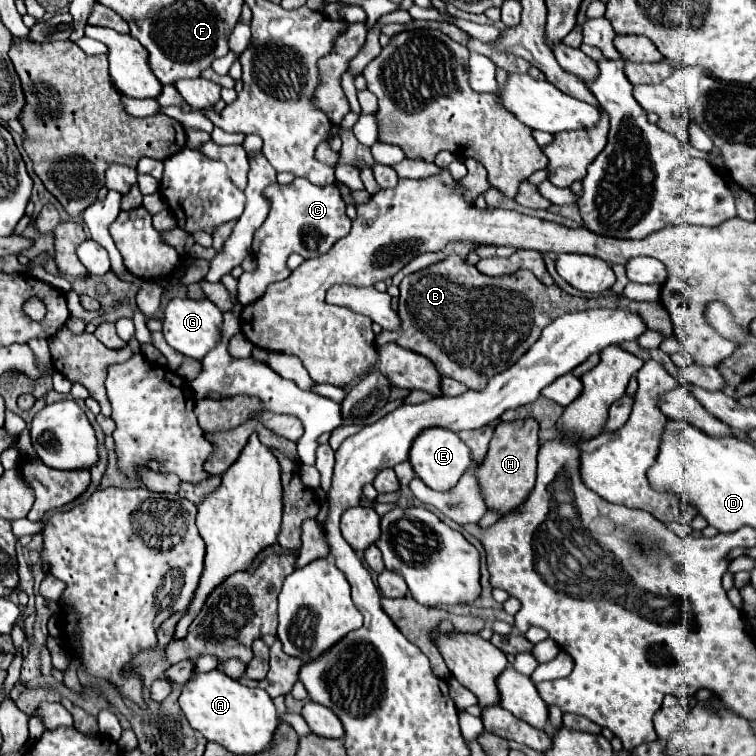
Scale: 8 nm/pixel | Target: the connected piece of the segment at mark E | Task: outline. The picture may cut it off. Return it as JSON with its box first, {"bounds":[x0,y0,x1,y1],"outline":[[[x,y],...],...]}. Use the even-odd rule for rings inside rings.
{"bounds":[409,427,471,491],"outline":[[[431,427],[431,429],[423,429],[419,433],[419,437],[413,441],[411,451],[409,451],[409,461],[411,461],[417,477],[423,479],[425,485],[429,485],[431,489],[445,491],[445,489],[457,485],[459,477],[465,473],[467,465],[471,463],[471,453],[467,449],[467,445],[459,439],[457,433],[447,431],[443,427]]]}

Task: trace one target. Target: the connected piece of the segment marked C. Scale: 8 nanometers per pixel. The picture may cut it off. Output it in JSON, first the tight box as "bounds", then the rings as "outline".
{"bounds":[239,179,351,305],"outline":[[[297,179],[291,185],[271,185],[271,189],[267,189],[267,197],[271,197],[271,211],[253,241],[257,269],[239,277],[239,299],[243,305],[257,301],[265,293],[267,285],[289,275],[285,261],[291,253],[299,253],[305,259],[319,257],[351,231],[351,219],[345,213],[345,201],[337,185],[317,187],[307,179]]]}

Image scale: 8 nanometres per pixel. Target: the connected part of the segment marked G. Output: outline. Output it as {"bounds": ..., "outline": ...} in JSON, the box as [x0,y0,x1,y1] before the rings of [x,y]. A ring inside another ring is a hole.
{"bounds":[163,299,223,359],"outline":[[[171,299],[163,313],[163,335],[165,341],[183,355],[193,359],[203,359],[221,341],[223,311],[209,299]]]}

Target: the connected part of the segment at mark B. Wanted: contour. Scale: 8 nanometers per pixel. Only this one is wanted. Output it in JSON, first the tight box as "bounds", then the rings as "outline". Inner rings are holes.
{"bounds":[375,257,631,389],"outline":[[[449,257],[407,275],[399,289],[403,329],[399,333],[381,331],[375,337],[377,347],[393,341],[421,353],[433,361],[439,375],[473,389],[483,389],[489,377],[511,367],[539,339],[541,331],[563,313],[601,307],[627,309],[631,303],[619,295],[597,299],[573,297],[557,285],[543,285],[527,271],[515,273],[515,277],[487,277],[459,257]],[[483,289],[491,289],[491,293],[481,293]]]}

